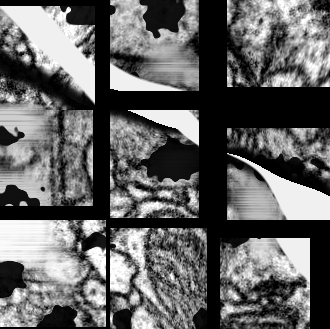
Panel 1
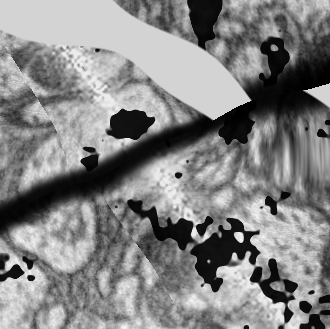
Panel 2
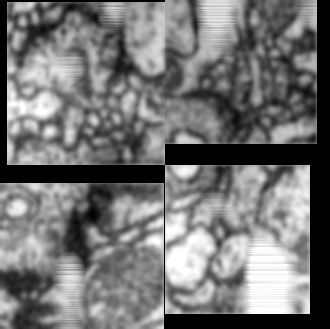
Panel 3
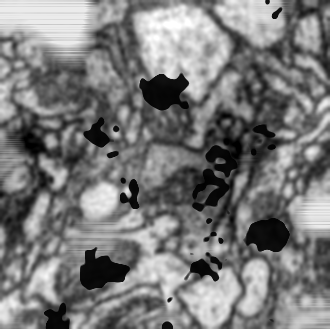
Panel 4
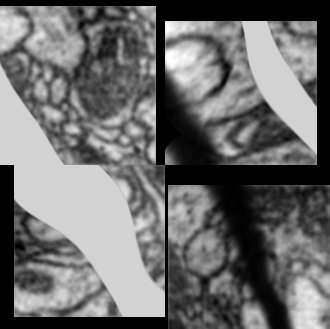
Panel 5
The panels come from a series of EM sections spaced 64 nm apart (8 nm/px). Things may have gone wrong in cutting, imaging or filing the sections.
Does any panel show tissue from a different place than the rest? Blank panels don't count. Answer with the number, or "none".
2

